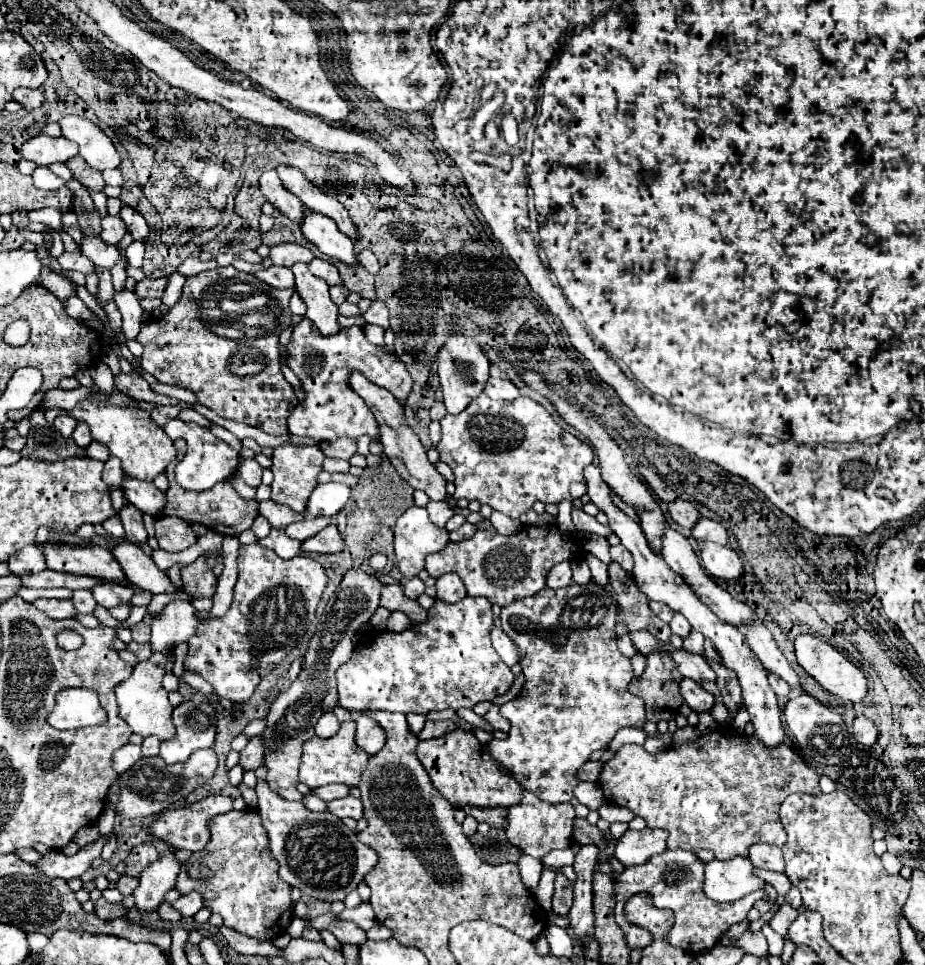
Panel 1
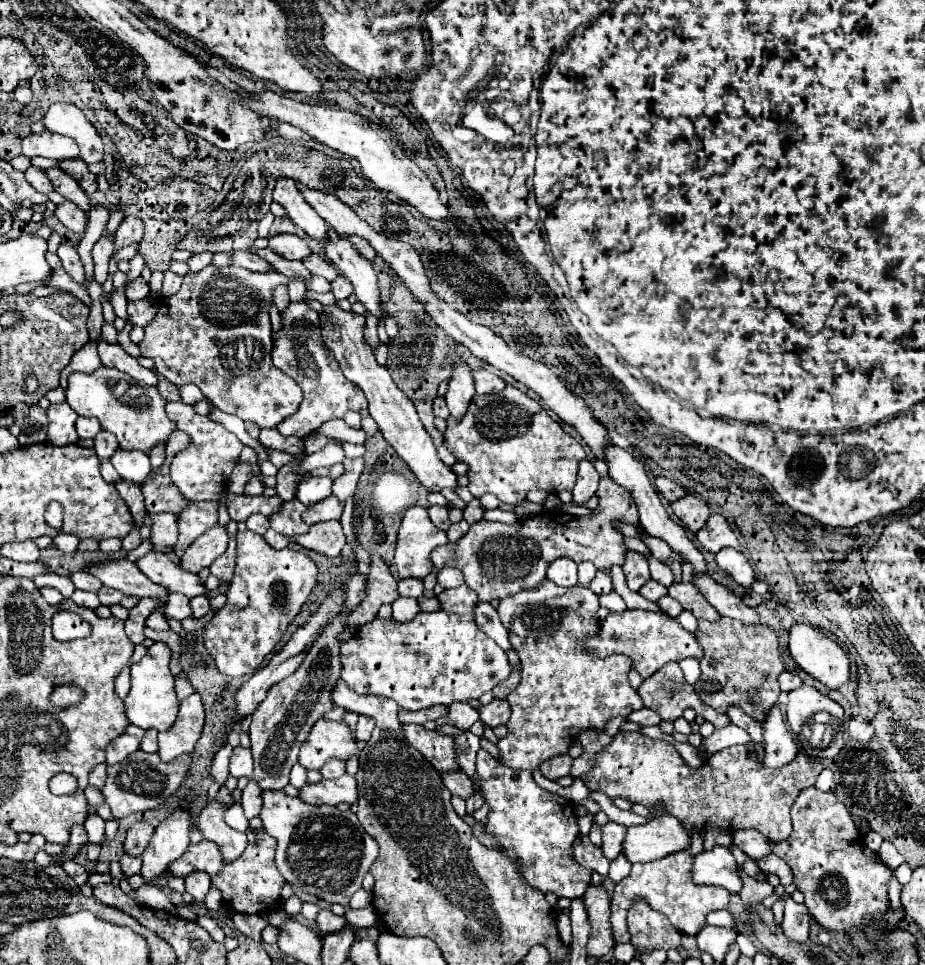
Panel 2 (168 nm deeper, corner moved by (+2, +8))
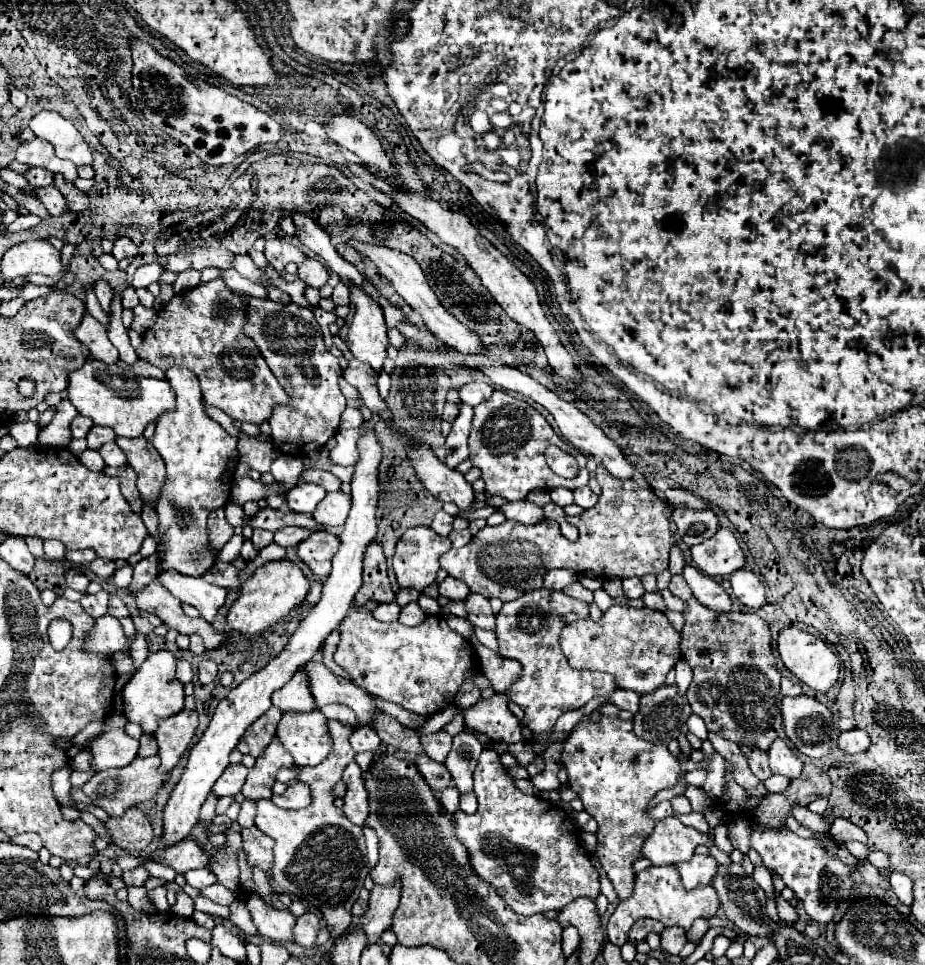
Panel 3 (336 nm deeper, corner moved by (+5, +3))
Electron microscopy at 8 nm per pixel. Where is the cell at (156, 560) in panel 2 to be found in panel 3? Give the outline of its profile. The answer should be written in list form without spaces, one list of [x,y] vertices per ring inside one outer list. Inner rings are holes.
[[[165,571],[159,573],[157,579],[165,589],[177,595],[177,599],[197,607],[201,617],[209,623],[215,621],[215,615],[227,601],[227,589],[211,585],[203,577],[187,577],[177,575],[175,571]]]

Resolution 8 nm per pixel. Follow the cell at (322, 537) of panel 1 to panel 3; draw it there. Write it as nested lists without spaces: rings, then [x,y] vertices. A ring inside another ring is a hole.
[[[313,531],[297,547],[297,555],[319,579],[325,579],[331,571],[331,559],[337,553],[337,547],[339,547],[339,537],[327,531]]]

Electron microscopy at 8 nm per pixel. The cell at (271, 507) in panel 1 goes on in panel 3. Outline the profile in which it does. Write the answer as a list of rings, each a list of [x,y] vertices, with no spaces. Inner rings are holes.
[[[285,527],[281,531],[275,533],[275,543],[281,545],[281,547],[297,547],[303,539],[307,539],[311,533],[307,533],[305,529],[299,529],[299,527]]]

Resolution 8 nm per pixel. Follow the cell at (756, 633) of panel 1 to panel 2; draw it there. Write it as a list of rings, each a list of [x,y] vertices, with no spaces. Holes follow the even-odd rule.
[[[696,574],[694,576],[696,586],[704,594],[704,598],[726,618],[740,620],[744,624],[760,624],[760,614],[746,606],[732,590],[716,584],[708,574]]]

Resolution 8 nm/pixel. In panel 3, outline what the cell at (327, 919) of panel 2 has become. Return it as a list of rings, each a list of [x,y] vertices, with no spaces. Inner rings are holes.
[[[307,911],[301,917],[297,917],[297,923],[293,927],[295,943],[299,943],[303,947],[313,947],[317,933],[319,933],[319,919],[313,913]]]

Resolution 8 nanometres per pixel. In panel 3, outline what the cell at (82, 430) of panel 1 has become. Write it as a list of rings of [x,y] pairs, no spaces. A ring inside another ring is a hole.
[[[77,415],[73,421],[71,421],[71,435],[73,439],[83,439],[87,433],[89,433],[89,427],[93,425],[93,421],[89,417],[83,417],[83,415]]]

